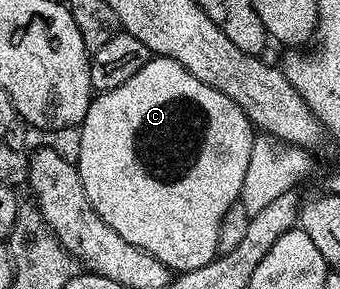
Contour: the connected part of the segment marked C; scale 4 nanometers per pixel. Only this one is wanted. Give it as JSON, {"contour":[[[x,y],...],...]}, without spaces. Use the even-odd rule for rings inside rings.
{"contour":[[[153,57],[145,65],[141,65],[141,69],[137,69],[137,73],[133,73],[133,77],[125,81],[125,85],[117,85],[117,89],[109,89],[92,98],[77,134],[79,134],[77,166],[81,185],[85,189],[85,197],[89,197],[89,205],[93,205],[101,221],[105,221],[105,225],[109,225],[113,233],[121,233],[125,241],[157,257],[157,261],[161,261],[175,273],[201,269],[201,265],[209,265],[212,259],[216,258],[217,229],[221,229],[221,217],[225,217],[225,209],[239,202],[241,181],[245,181],[245,169],[253,165],[251,150],[255,147],[256,132],[245,112],[232,99],[225,97],[225,93],[213,89],[213,85],[205,85],[205,81],[197,81],[197,77],[193,77],[193,73],[189,73],[189,69],[185,69],[177,61]]]}

